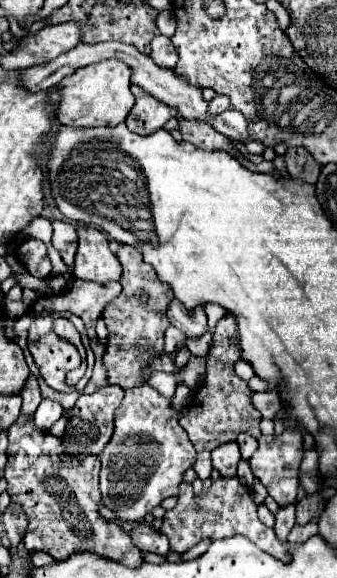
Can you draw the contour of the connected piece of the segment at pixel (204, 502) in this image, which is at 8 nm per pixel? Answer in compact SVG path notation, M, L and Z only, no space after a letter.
M236 476L218 478L216 482L212 482L212 486L208 490L204 490L200 494L194 494L192 486L182 482L180 494L178 494L178 504L164 514L164 524L162 524L160 532L164 536L168 536L170 548L178 554L184 554L186 550L190 550L192 546L196 546L198 542L202 542L206 538L208 540L220 540L220 538L230 538L230 536L240 534L240 536L248 538L250 542L254 542L264 552L272 554L274 558L278 558L282 562L292 560L290 552L276 538L274 530L260 522L250 490L244 484L240 484L240 480Z

